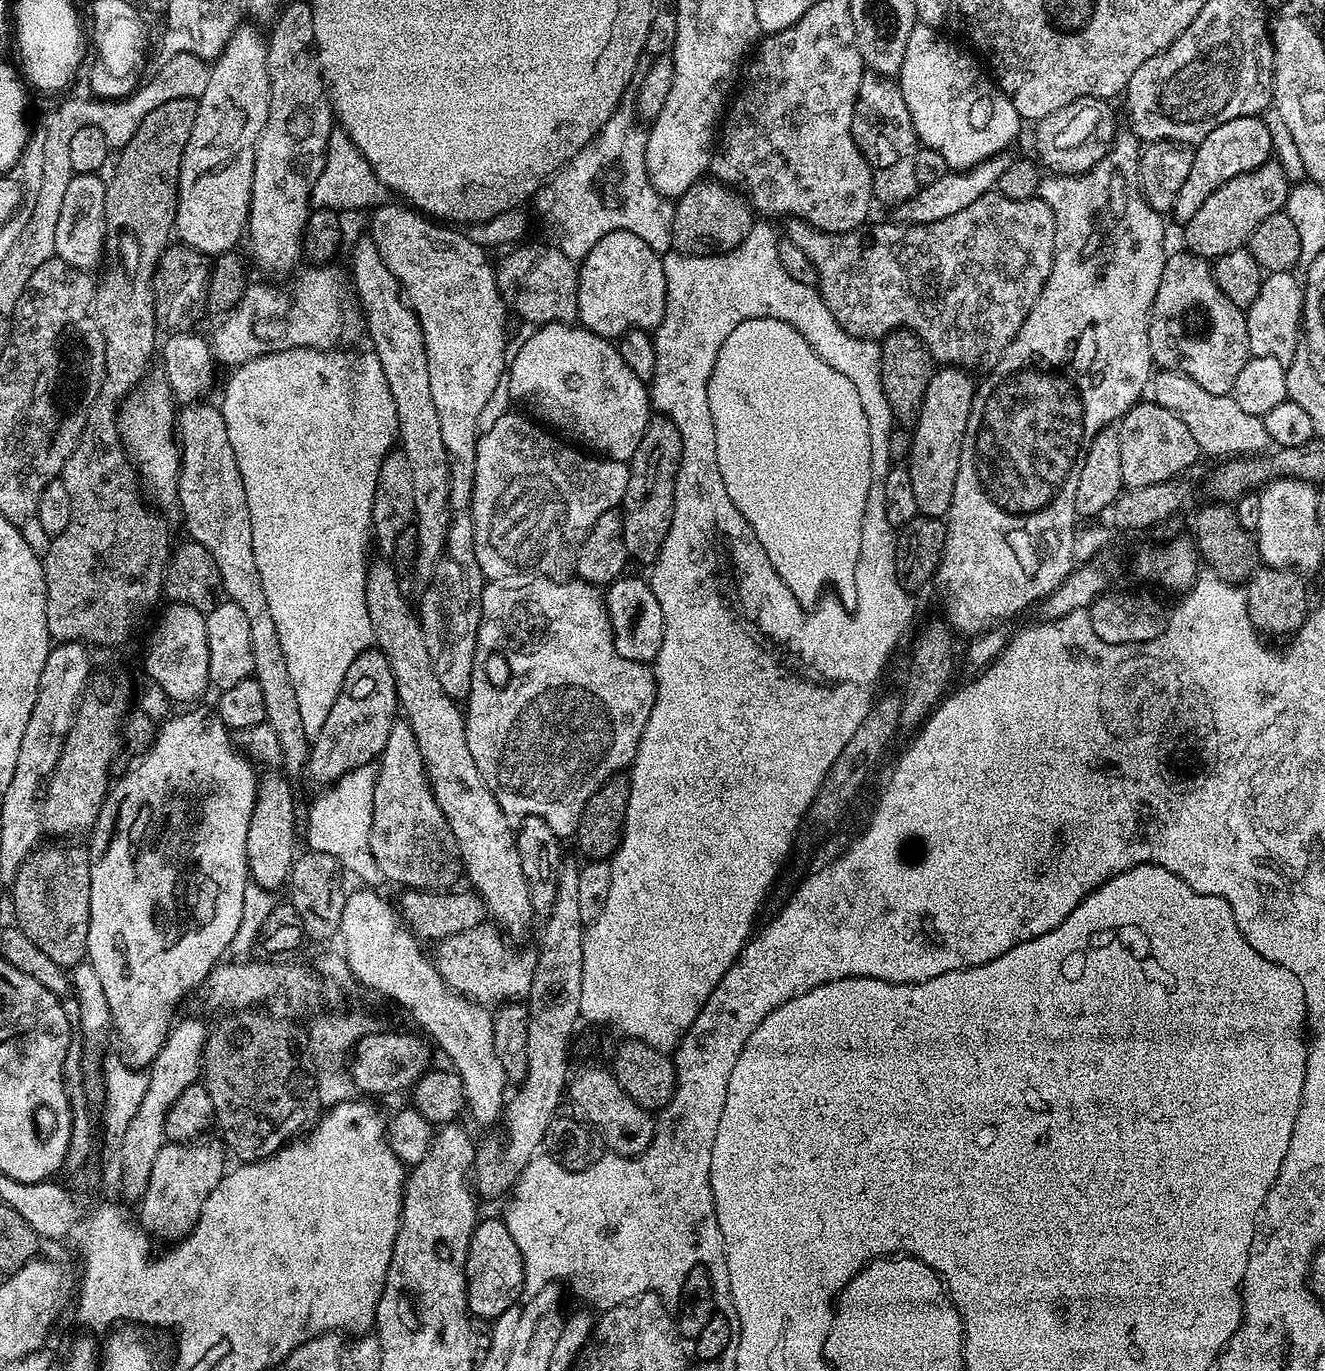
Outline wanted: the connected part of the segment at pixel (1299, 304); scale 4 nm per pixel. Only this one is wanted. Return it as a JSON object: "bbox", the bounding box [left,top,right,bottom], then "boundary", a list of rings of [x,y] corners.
{"bbox":[1246,270,1304,366],"boundary":[[[1288,270],[1268,272],[1259,281],[1254,304],[1246,309],[1246,334],[1248,350],[1253,357],[1269,356],[1281,361],[1285,366],[1292,363],[1298,355],[1296,343],[1302,333],[1304,314],[1304,284]]]}

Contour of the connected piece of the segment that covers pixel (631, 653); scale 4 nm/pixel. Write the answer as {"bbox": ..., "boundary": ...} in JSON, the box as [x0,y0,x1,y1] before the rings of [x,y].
{"bbox":[604,574,664,664],"boundary":[[[631,574],[612,581],[604,594],[608,616],[611,618],[615,649],[622,658],[643,664],[655,663],[662,648],[664,619],[662,606],[647,579],[634,578]]]}

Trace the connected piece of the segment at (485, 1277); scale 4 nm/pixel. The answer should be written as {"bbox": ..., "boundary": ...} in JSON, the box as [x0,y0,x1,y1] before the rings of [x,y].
{"bbox":[464,1219,524,1322],"boundary":[[[481,1219],[477,1223],[466,1254],[464,1277],[468,1310],[473,1317],[481,1316],[485,1322],[491,1322],[506,1314],[506,1310],[517,1307],[519,1300],[516,1299],[521,1299],[524,1290],[522,1254],[518,1254],[518,1246],[503,1219]]]}

